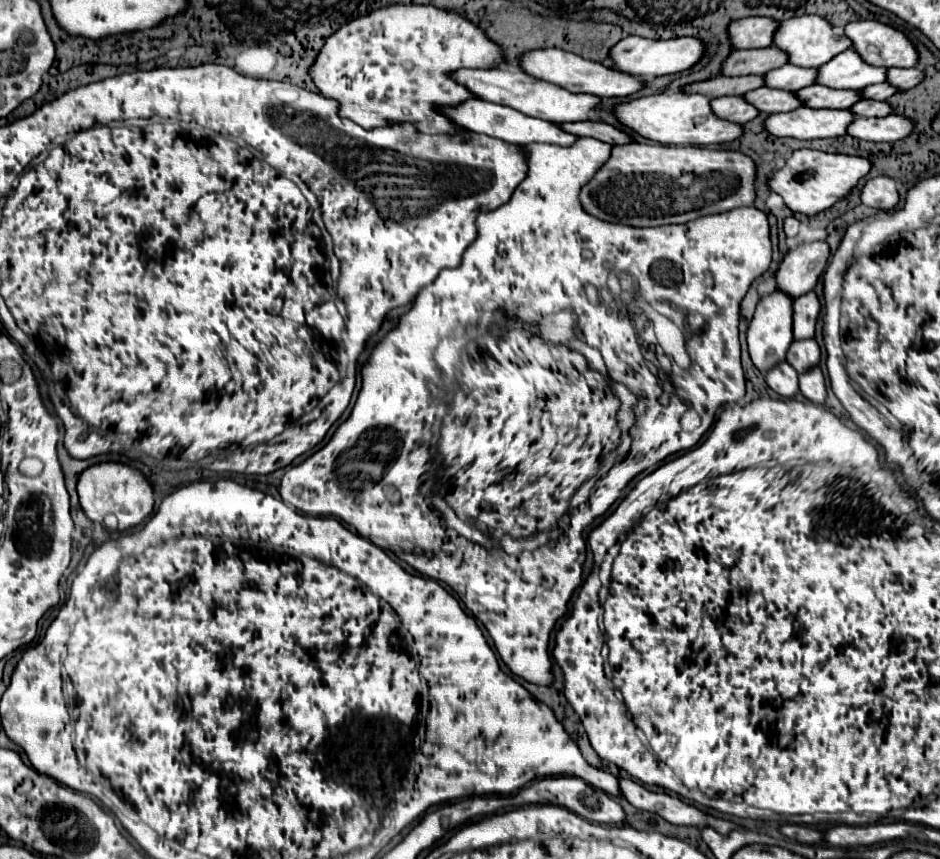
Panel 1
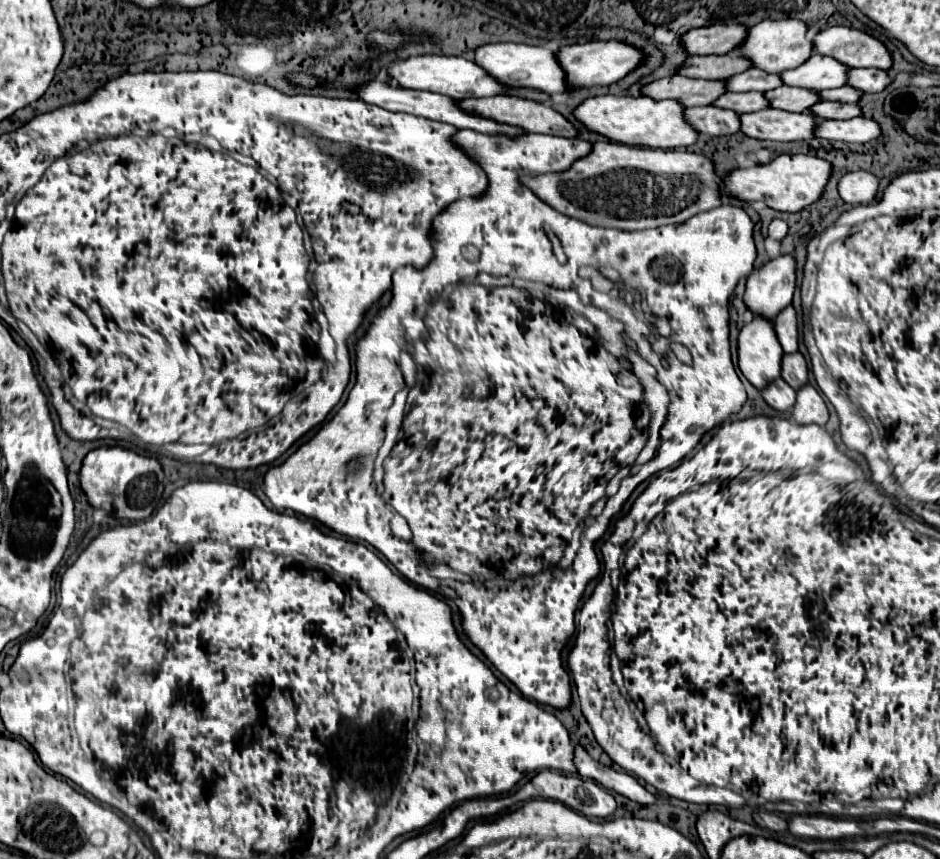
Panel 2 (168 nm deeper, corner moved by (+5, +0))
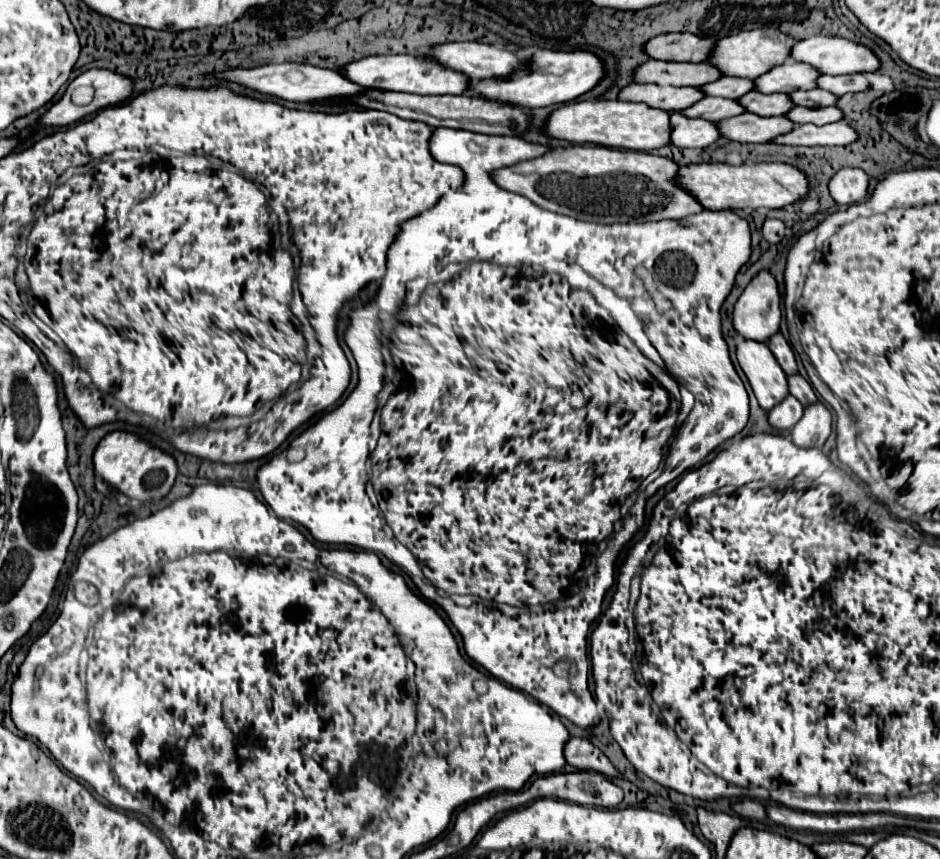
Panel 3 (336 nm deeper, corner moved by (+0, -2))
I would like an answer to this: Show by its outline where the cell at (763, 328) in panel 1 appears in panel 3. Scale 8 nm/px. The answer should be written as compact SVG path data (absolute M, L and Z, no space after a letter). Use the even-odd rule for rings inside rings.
M741 339L737 343L737 361L749 379L749 385L759 401L759 405L769 411L775 407L787 391L787 375L777 363L775 355L763 341Z

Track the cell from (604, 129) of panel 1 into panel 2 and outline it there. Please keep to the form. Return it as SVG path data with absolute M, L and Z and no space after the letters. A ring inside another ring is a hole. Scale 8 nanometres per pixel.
M478 97L478 99L462 99L456 101L462 109L476 113L480 117L490 117L494 121L500 121L502 125L516 125L528 133L544 133L544 135L560 135L560 137L576 137L576 129L550 105L538 105L538 101L524 101L522 97Z

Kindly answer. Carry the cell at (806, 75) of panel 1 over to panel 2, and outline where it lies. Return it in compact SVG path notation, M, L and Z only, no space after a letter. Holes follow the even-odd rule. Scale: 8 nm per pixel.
M754 67L746 69L744 73L738 73L732 79L726 79L724 83L728 85L728 91L760 91L760 93L776 89L782 85L782 81L776 73L770 75L770 73L764 73L764 71L754 69Z

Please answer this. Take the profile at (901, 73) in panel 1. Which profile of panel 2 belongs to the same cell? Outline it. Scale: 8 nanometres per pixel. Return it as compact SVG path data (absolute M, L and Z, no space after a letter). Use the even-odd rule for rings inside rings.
M850 69L848 85L862 93L880 93L892 79L882 69Z

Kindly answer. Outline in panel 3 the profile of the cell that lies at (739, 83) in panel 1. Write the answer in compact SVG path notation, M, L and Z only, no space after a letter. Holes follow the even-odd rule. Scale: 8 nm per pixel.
M633 83L621 89L619 99L623 101L641 101L649 107L665 109L665 111L683 111L697 101L701 101L705 93L697 87L671 87L671 85L653 85L653 83Z

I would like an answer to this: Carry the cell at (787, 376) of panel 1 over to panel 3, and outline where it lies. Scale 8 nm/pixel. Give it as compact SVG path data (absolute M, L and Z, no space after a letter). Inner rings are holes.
M787 395L779 405L769 411L769 423L775 429L791 429L803 415L803 405L793 397Z

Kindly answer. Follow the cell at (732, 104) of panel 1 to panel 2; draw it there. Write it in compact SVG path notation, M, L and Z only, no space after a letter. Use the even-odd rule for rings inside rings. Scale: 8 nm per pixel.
M712 105L686 109L684 119L688 119L688 123L694 125L698 135L722 137L722 135L734 135L740 129L738 113L730 109L716 109Z

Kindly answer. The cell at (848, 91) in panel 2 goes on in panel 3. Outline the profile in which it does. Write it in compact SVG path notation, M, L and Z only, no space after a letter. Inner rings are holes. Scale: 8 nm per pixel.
M811 89L811 91L795 91L791 93L793 103L803 105L803 107L829 107L829 105L837 105L839 97L825 91L825 89Z

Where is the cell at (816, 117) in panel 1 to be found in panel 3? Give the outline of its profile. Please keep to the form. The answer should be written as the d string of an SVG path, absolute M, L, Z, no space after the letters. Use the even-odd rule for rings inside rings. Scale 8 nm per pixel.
M755 113L737 115L733 119L721 121L723 137L737 143L767 143L779 135L795 129L795 123L787 117L761 117Z

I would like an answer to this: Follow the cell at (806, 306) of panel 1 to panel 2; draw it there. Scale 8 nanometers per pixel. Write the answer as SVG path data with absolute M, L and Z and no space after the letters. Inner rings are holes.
M788 305L780 315L774 319L774 331L782 345L784 353L796 353L798 349L798 331L796 331L796 313L794 307Z

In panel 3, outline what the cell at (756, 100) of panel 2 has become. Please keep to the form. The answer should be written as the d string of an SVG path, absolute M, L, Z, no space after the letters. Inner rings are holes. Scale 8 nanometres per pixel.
M705 97L701 103L695 103L689 107L689 111L681 111L689 117L701 117L709 121L723 121L735 115L745 113L745 107L737 99L725 99L725 97Z

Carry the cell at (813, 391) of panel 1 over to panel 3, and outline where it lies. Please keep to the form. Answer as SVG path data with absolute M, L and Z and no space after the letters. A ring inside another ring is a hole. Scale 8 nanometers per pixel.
M817 401L805 407L801 421L791 429L791 439L799 447L823 447L831 435L831 413Z

